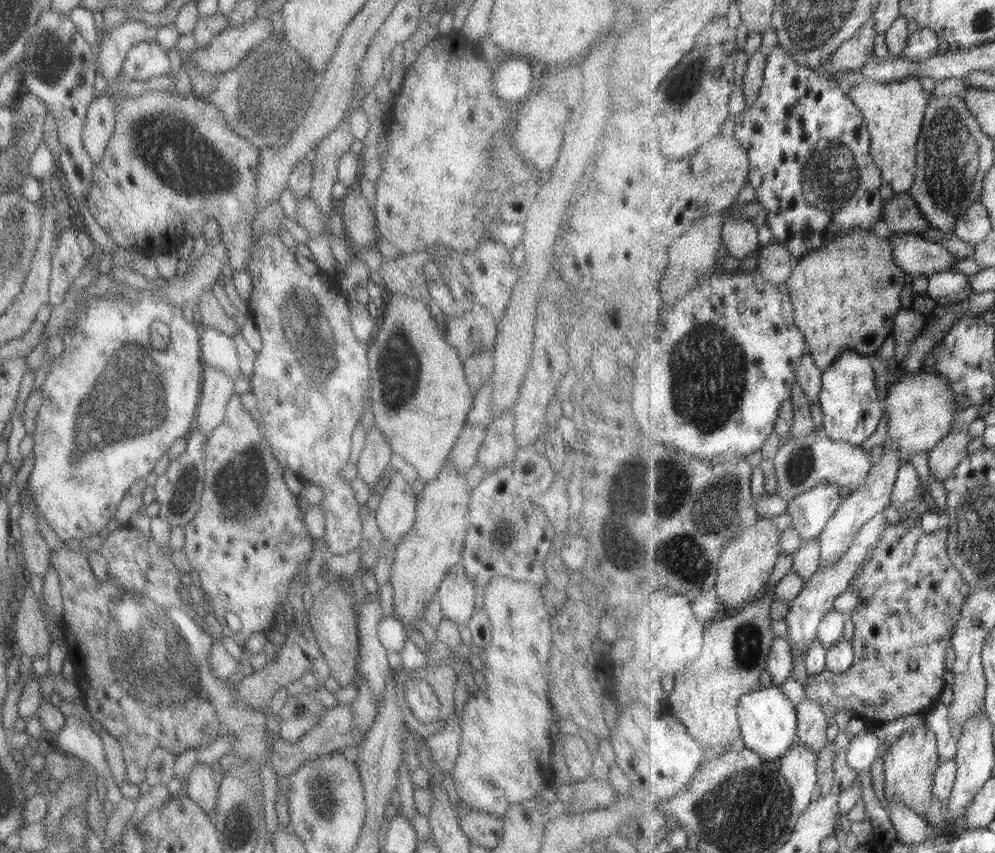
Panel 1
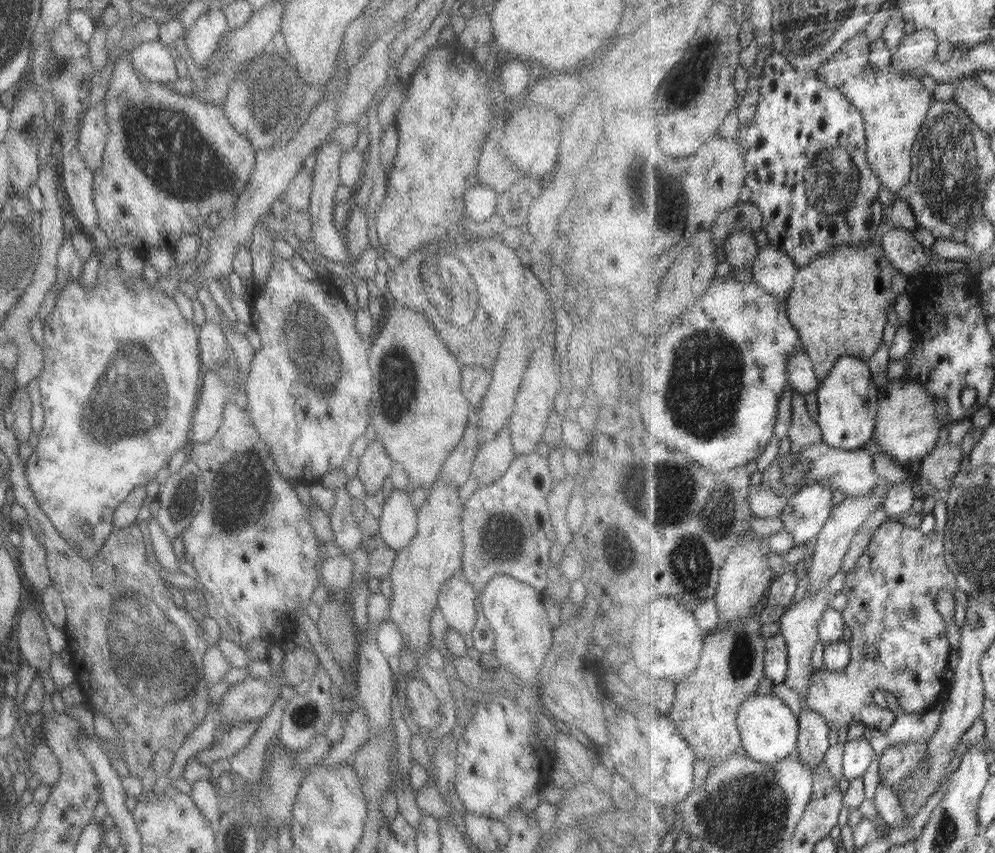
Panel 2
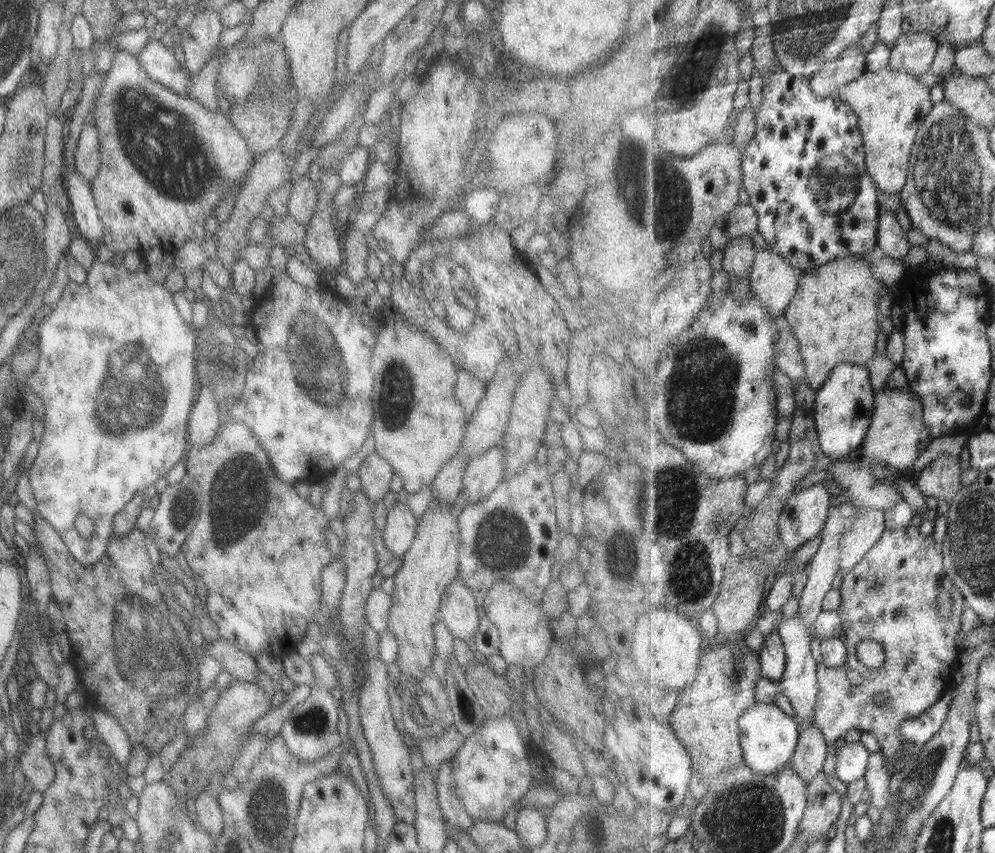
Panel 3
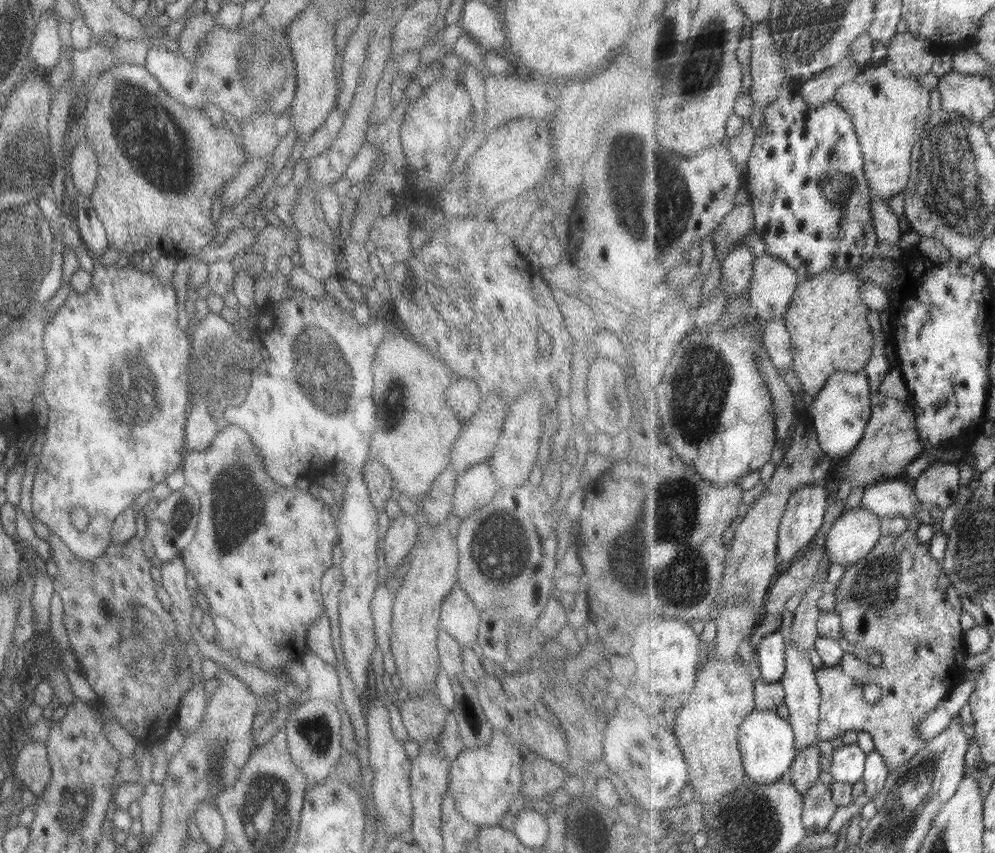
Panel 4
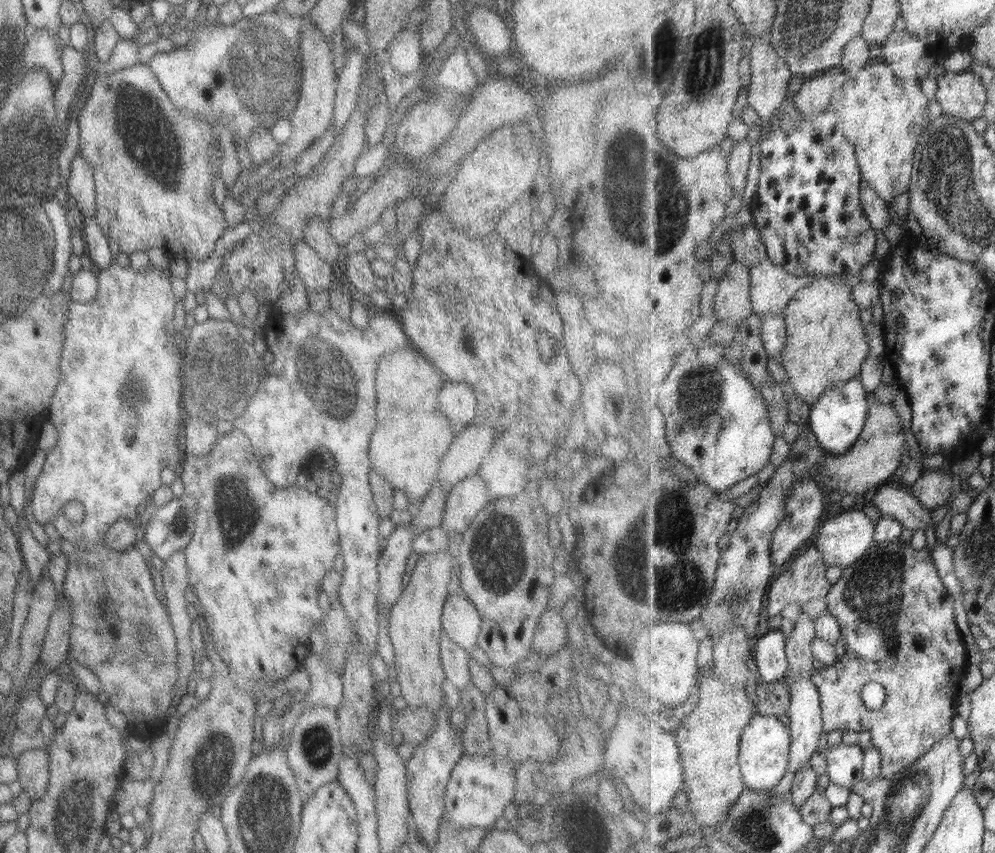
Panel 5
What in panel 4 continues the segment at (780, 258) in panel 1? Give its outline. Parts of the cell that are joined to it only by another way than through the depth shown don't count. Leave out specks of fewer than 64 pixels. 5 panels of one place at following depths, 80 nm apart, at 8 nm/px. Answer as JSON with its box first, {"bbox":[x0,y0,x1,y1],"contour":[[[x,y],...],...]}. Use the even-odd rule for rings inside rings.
{"bbox":[749,254,799,322],"contour":[[[770,254],[757,258],[754,262],[754,275],[749,290],[751,311],[763,322],[784,320],[799,283],[798,272],[780,258]]]}

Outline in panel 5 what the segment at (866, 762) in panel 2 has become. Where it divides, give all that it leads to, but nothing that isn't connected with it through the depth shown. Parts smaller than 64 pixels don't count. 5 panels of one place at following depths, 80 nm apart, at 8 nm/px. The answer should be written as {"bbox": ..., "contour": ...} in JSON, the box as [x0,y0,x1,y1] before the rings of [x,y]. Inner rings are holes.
{"bbox":[820,742,864,789],"contour":[[[840,742],[825,747],[820,754],[826,759],[825,773],[829,776],[829,781],[849,789],[864,779],[864,750],[859,744]]]}

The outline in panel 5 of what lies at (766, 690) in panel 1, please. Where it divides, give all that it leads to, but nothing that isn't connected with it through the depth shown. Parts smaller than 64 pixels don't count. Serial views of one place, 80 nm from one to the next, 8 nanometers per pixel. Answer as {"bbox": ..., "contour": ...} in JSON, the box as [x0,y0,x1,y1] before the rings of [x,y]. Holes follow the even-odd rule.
{"bbox":[739,715,790,791],"contour":[[[757,715],[749,726],[743,729],[740,744],[739,764],[746,788],[751,790],[772,791],[786,776],[790,766],[790,727],[779,721],[776,716]]]}

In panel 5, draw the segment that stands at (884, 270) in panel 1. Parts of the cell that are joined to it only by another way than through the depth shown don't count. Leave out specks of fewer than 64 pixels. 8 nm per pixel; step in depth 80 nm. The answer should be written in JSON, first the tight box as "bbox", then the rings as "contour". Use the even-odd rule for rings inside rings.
{"bbox":[782,275,871,406],"contour":[[[820,275],[812,284],[802,288],[783,311],[787,324],[787,348],[783,350],[782,367],[788,375],[788,385],[797,399],[813,406],[831,386],[853,380],[862,373],[870,357],[871,340],[867,339],[867,326],[861,320],[861,308],[851,299],[851,289],[841,283],[843,276]]]}

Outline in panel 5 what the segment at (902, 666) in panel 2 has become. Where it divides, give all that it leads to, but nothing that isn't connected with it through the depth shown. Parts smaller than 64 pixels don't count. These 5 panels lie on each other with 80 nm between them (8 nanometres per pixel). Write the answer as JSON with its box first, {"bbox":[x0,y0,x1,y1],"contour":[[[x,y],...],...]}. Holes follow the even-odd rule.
{"bbox":[811,539,969,779],"contour":[[[898,539],[871,546],[865,556],[844,570],[841,580],[832,585],[826,598],[828,611],[837,617],[841,625],[845,656],[834,665],[818,668],[811,676],[820,692],[824,730],[827,734],[833,730],[858,734],[871,731],[872,744],[882,754],[882,776],[890,779],[913,765],[936,742],[953,732],[953,718],[958,715],[957,706],[969,654],[963,634],[955,622],[957,596],[947,592],[927,546],[917,549],[911,541]],[[869,682],[879,682],[885,687],[886,701],[881,710],[867,708],[859,696],[863,686]]]}

